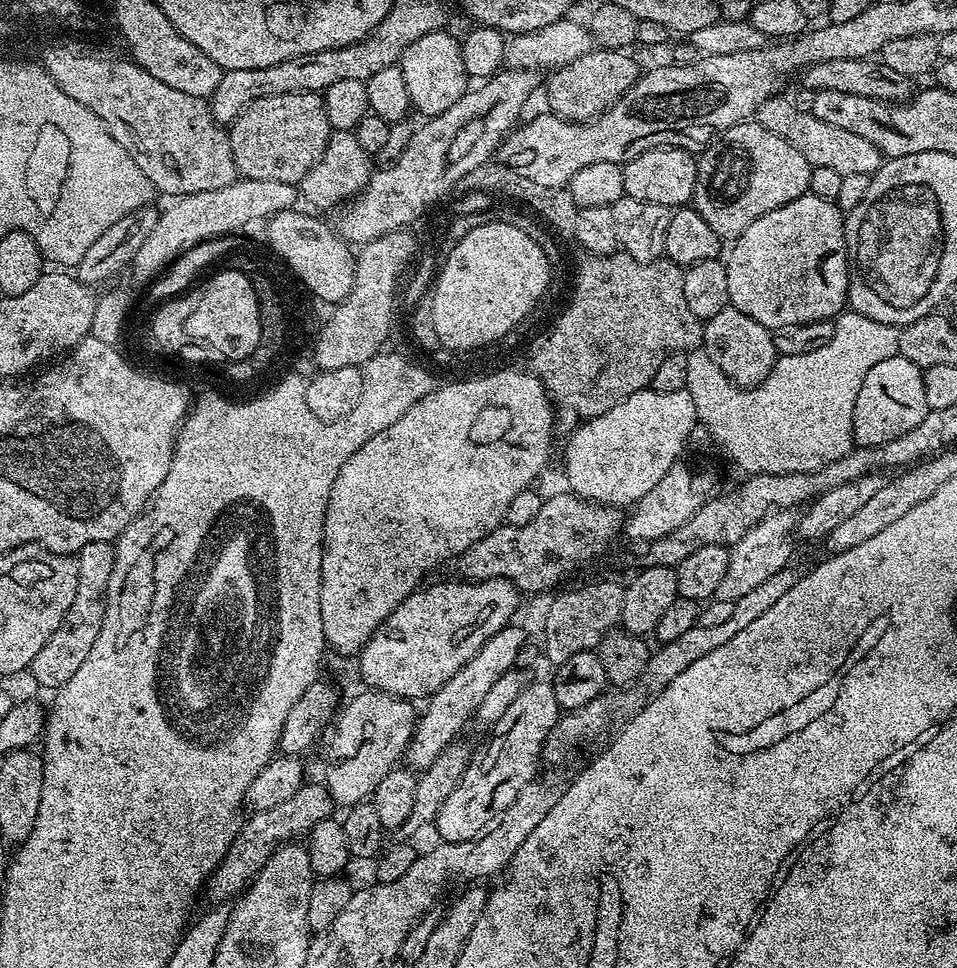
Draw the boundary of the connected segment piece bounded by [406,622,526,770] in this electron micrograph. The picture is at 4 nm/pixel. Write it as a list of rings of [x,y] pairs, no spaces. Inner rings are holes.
[[[513,622],[507,628],[498,630],[498,634],[494,634],[494,638],[486,641],[482,650],[478,650],[478,654],[474,654],[474,658],[470,658],[470,662],[466,662],[466,666],[462,666],[462,670],[458,670],[458,674],[454,674],[450,682],[446,682],[446,686],[442,686],[434,695],[427,697],[423,705],[424,712],[422,708],[406,753],[406,760],[409,760],[407,763],[413,769],[428,768],[430,762],[434,762],[434,758],[438,758],[438,754],[446,750],[446,746],[453,744],[459,737],[456,735],[467,726],[468,719],[471,721],[475,717],[478,706],[482,704],[482,698],[486,698],[487,692],[490,691],[490,686],[494,686],[494,682],[502,678],[502,674],[516,667],[518,650],[522,650],[526,639],[526,633],[518,624]]]

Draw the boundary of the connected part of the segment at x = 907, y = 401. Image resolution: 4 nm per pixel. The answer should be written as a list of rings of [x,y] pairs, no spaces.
[[[898,354],[891,356],[886,358],[886,362],[878,362],[878,366],[870,366],[870,370],[866,370],[866,378],[862,378],[862,390],[858,390],[858,398],[854,402],[852,439],[861,448],[894,442],[894,438],[902,438],[906,430],[914,430],[927,413],[923,371]]]

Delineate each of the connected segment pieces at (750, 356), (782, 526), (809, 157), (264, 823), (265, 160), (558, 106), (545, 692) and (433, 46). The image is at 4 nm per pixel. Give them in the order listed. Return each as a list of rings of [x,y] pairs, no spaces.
[[[731,306],[718,310],[714,318],[705,320],[702,324],[702,347],[710,362],[714,362],[714,366],[722,370],[726,379],[739,388],[758,386],[776,365],[778,355],[772,337],[773,333],[769,328],[754,322],[754,318]]]
[[[781,510],[771,512],[766,518],[758,521],[753,528],[746,530],[742,538],[738,538],[736,544],[731,545],[728,561],[726,562],[726,574],[718,585],[715,599],[737,600],[742,594],[750,594],[750,590],[762,586],[770,574],[776,574],[778,570],[789,567],[792,556],[792,532],[797,531],[798,520],[791,511]]]
[[[783,95],[771,96],[766,102],[762,102],[754,120],[755,123],[766,126],[766,130],[778,134],[778,138],[786,138],[786,142],[790,142],[790,146],[794,146],[794,150],[798,150],[798,154],[802,154],[802,158],[806,158],[806,162],[810,162],[813,168],[826,166],[838,170],[838,174],[843,176],[866,174],[870,177],[880,169],[882,157],[874,142],[861,138],[851,130],[830,126],[812,112],[794,110],[792,103]]]
[[[305,782],[294,794],[294,798],[286,798],[282,806],[274,806],[274,810],[252,812],[249,820],[247,817],[241,823],[238,834],[234,842],[230,842],[230,850],[226,850],[220,865],[208,877],[206,896],[208,892],[212,902],[226,902],[237,897],[281,844],[307,837],[308,831],[318,826],[318,822],[327,820],[333,815],[332,808],[334,809],[332,795],[323,783]]]
[[[295,92],[294,94],[274,94],[274,98],[252,100],[237,120],[227,129],[230,150],[237,173],[246,179],[274,179],[299,185],[301,178],[322,158],[332,137],[332,127],[326,118],[326,106],[319,92]]]
[[[593,47],[591,52],[575,58],[569,64],[562,65],[551,73],[548,80],[548,104],[551,115],[561,116],[564,120],[587,120],[614,103],[619,96],[626,94],[630,86],[634,86],[636,79],[642,75],[642,68],[636,65],[636,60],[627,51],[618,48]]]
[[[533,679],[522,690],[522,694],[510,702],[506,714],[502,714],[502,718],[491,725],[492,737],[488,745],[473,755],[466,774],[462,774],[458,786],[454,786],[450,798],[446,798],[446,802],[442,802],[442,810],[438,810],[434,829],[443,843],[475,840],[506,810],[506,806],[510,806],[510,802],[514,802],[514,798],[518,798],[520,791],[536,779],[536,763],[541,763],[546,738],[561,715],[558,698],[554,698],[554,690],[547,679]]]
[[[448,30],[426,34],[426,38],[418,38],[418,42],[406,46],[400,56],[399,66],[412,108],[420,111],[424,118],[442,114],[442,110],[450,110],[450,106],[454,106],[454,102],[458,102],[458,98],[462,98],[470,87],[466,66],[462,66],[460,40],[452,37]]]

